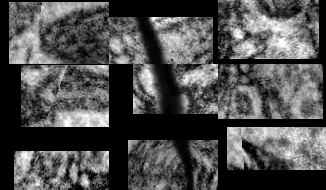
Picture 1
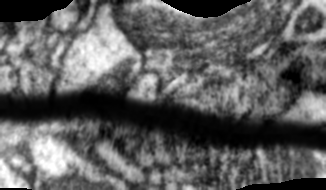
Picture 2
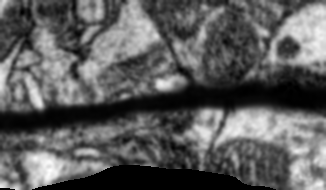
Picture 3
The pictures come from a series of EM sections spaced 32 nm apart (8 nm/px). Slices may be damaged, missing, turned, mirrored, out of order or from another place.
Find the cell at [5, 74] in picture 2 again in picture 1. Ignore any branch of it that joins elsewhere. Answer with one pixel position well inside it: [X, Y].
[243, 52]

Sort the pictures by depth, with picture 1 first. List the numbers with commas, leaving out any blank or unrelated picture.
1, 3, 2

